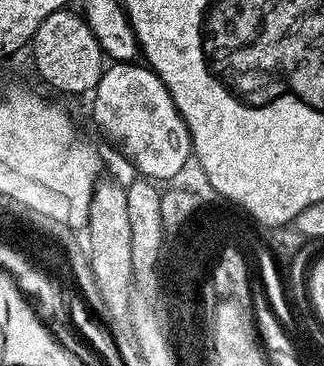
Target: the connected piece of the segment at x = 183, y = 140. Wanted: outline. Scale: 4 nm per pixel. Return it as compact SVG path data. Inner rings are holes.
M119 61L111 63L104 71L95 92L92 94L94 102L92 104L92 118L99 130L104 134L105 138L132 164L134 164L139 175L146 177L154 182L161 182L160 180L170 180L176 177L186 166L188 160L191 161L193 157L192 151L192 136L189 133L189 128L185 124L180 111L174 104L173 96L169 94L168 88L162 82L161 78L155 71L140 62L135 61Z

